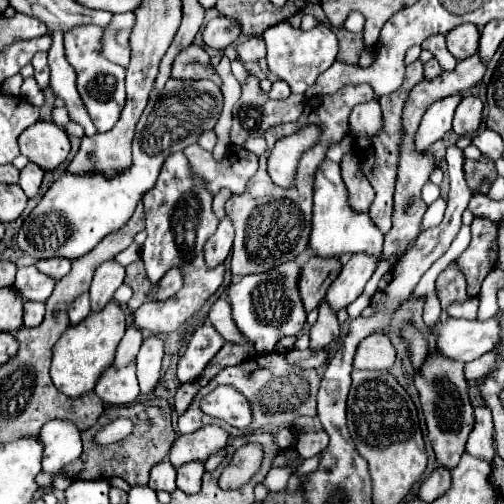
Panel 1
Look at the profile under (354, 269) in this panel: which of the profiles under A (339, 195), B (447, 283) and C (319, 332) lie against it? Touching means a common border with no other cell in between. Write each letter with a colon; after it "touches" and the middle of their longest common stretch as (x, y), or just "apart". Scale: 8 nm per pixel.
A: touches (367, 254)
B: apart
C: touches (329, 306)

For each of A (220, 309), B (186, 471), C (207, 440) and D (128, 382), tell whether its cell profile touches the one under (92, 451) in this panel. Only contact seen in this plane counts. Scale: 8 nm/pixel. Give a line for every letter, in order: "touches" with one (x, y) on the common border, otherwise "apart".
A: apart
B: apart
C: touches (170, 448)
D: touches (119, 404)

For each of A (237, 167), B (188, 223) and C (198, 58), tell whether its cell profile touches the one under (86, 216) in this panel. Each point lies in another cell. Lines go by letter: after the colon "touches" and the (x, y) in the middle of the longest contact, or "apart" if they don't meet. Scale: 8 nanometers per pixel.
A: touches (188, 146)
B: touches (158, 175)
C: touches (195, 79)

